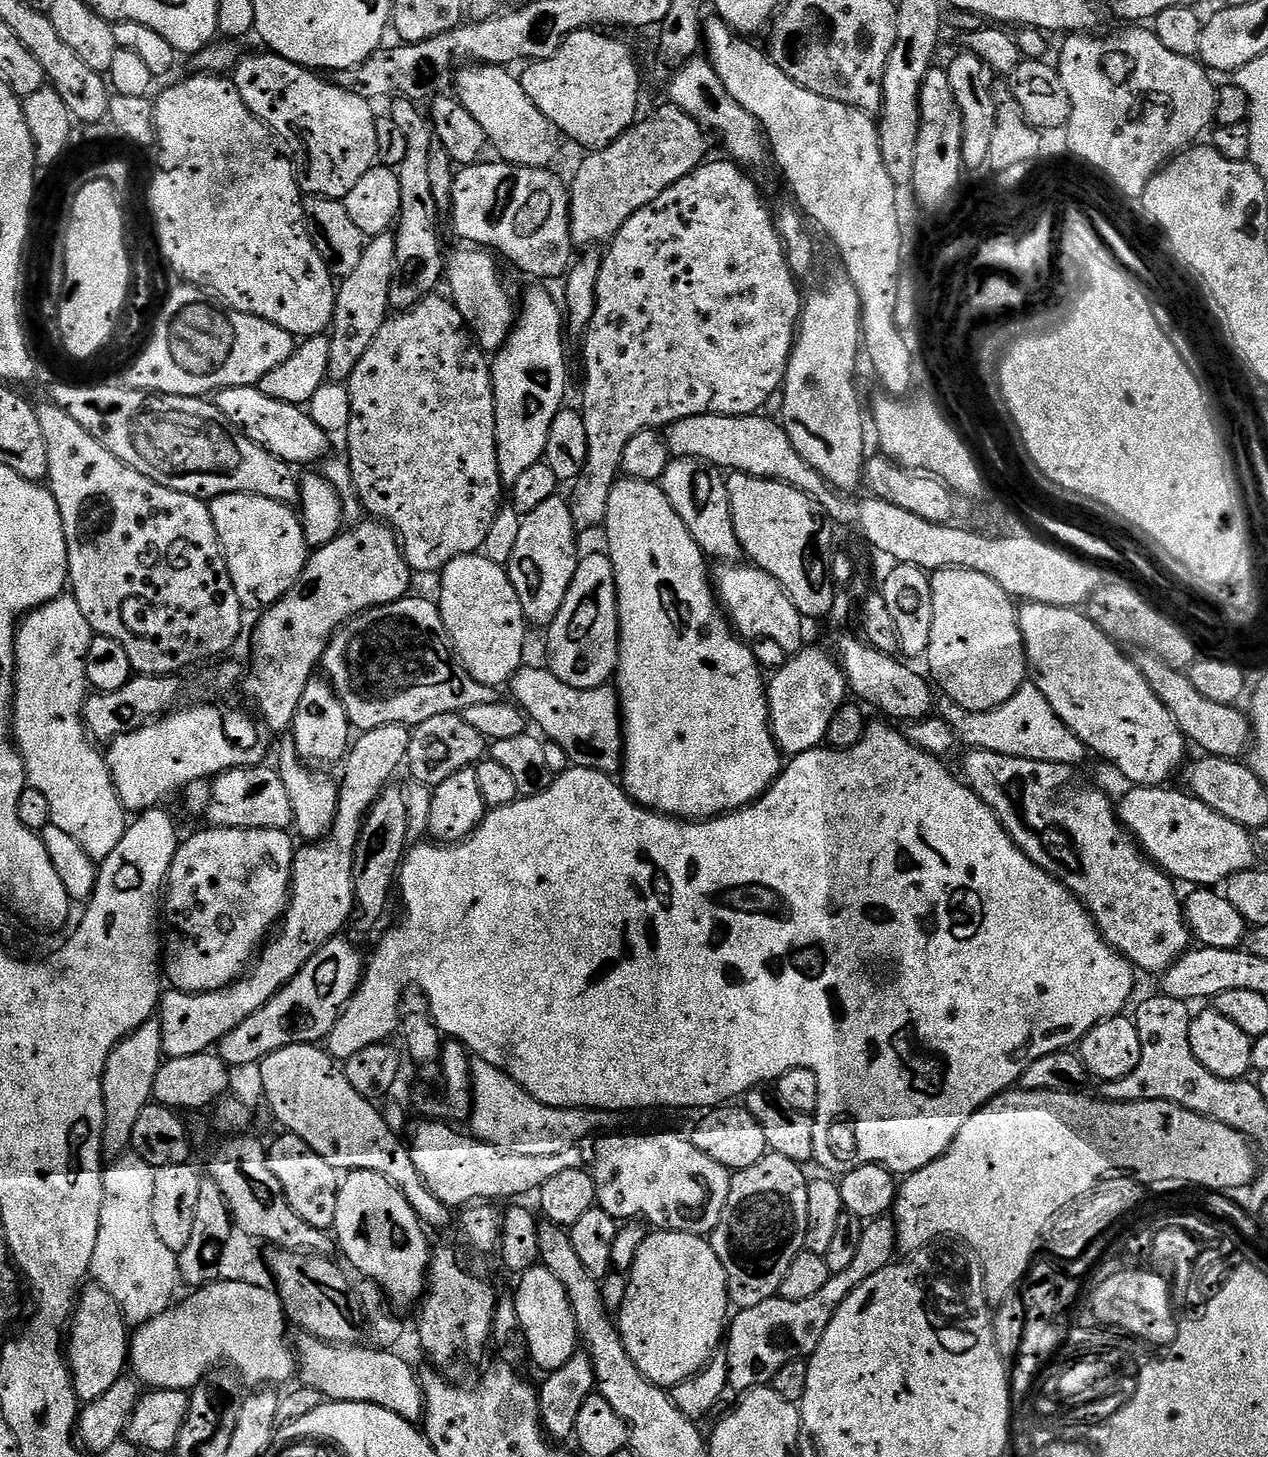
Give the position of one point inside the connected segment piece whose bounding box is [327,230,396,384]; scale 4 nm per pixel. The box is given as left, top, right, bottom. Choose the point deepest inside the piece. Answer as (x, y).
(362, 297)

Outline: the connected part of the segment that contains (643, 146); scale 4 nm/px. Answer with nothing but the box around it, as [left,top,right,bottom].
[568,102,709,249]

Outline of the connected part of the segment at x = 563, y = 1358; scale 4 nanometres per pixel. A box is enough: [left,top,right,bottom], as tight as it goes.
[514,1266,578,1374]

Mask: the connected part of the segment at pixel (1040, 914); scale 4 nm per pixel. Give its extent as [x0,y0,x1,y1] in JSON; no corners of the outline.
[326,723,1138,1178]

